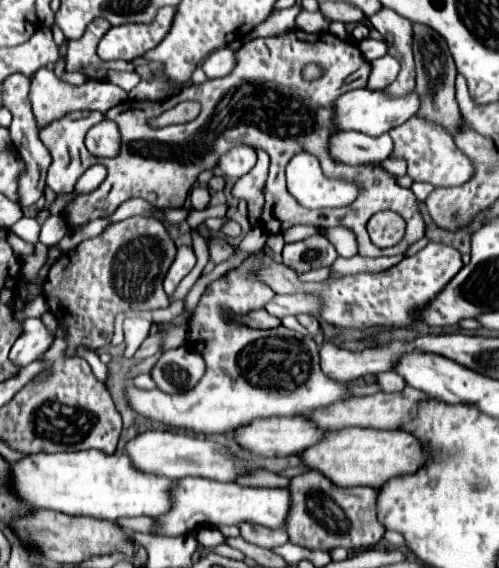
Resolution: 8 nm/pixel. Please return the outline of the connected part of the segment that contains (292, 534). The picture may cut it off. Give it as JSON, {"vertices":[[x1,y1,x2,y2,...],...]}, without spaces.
{"vertices":[[308,470,290,478,290,518,286,520,286,532,290,542,306,546,310,550,334,550,338,546,346,550,370,548,386,532,376,520,376,490,368,486,340,488,316,470]]}

